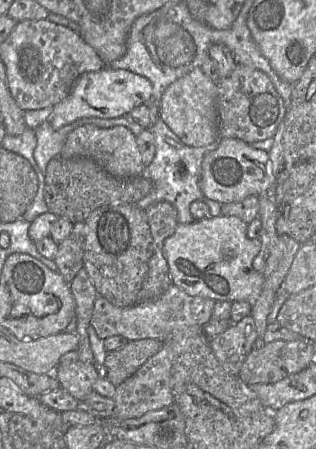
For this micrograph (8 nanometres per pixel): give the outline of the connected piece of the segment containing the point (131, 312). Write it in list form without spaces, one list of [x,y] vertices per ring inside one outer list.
[[[173,283],[158,299],[143,305],[119,307],[99,295],[94,302],[91,326],[103,340],[118,335],[129,341],[152,338],[163,342],[178,329],[204,326],[212,318],[215,303],[210,298],[188,295]]]

